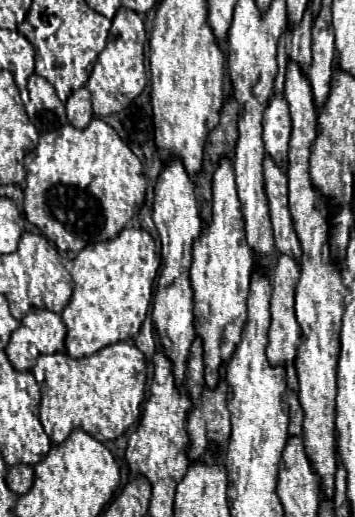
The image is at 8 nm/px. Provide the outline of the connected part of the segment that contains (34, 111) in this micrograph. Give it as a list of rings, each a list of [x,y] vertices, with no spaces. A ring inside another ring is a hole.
[[[33,74],[27,82],[27,90],[29,104],[25,106],[25,110],[39,132],[57,130],[59,126],[67,124],[65,104],[59,100],[55,88],[45,78]]]

